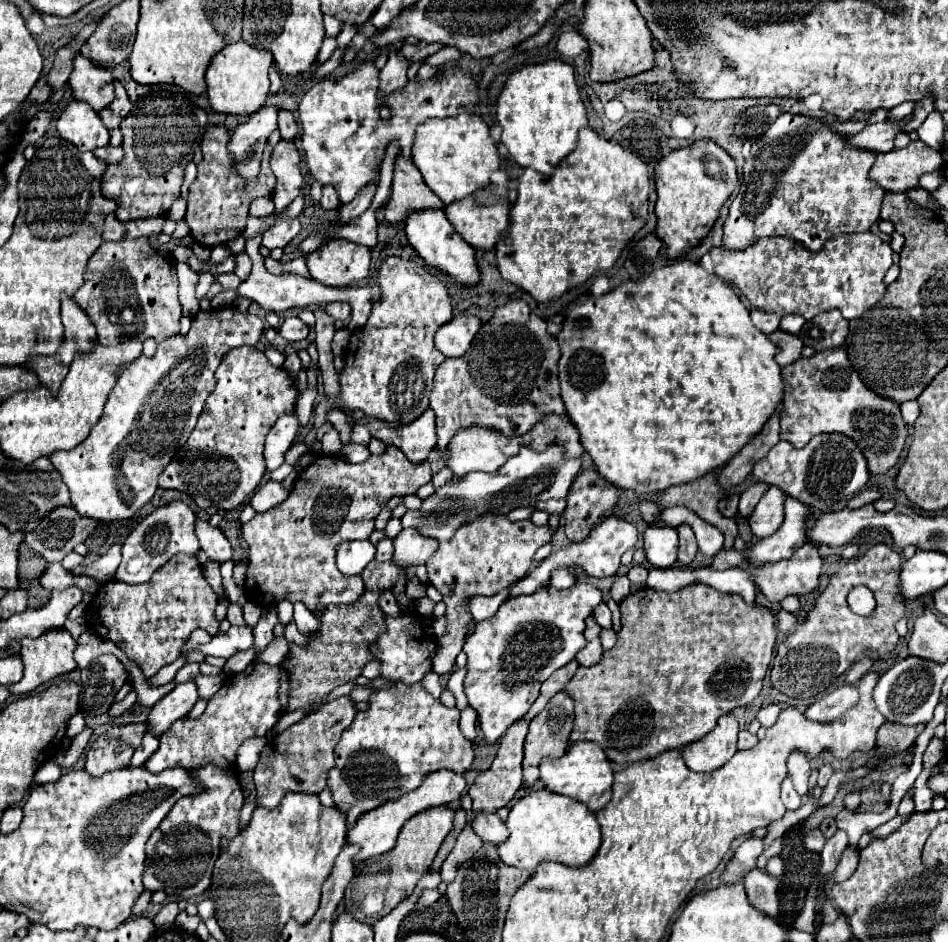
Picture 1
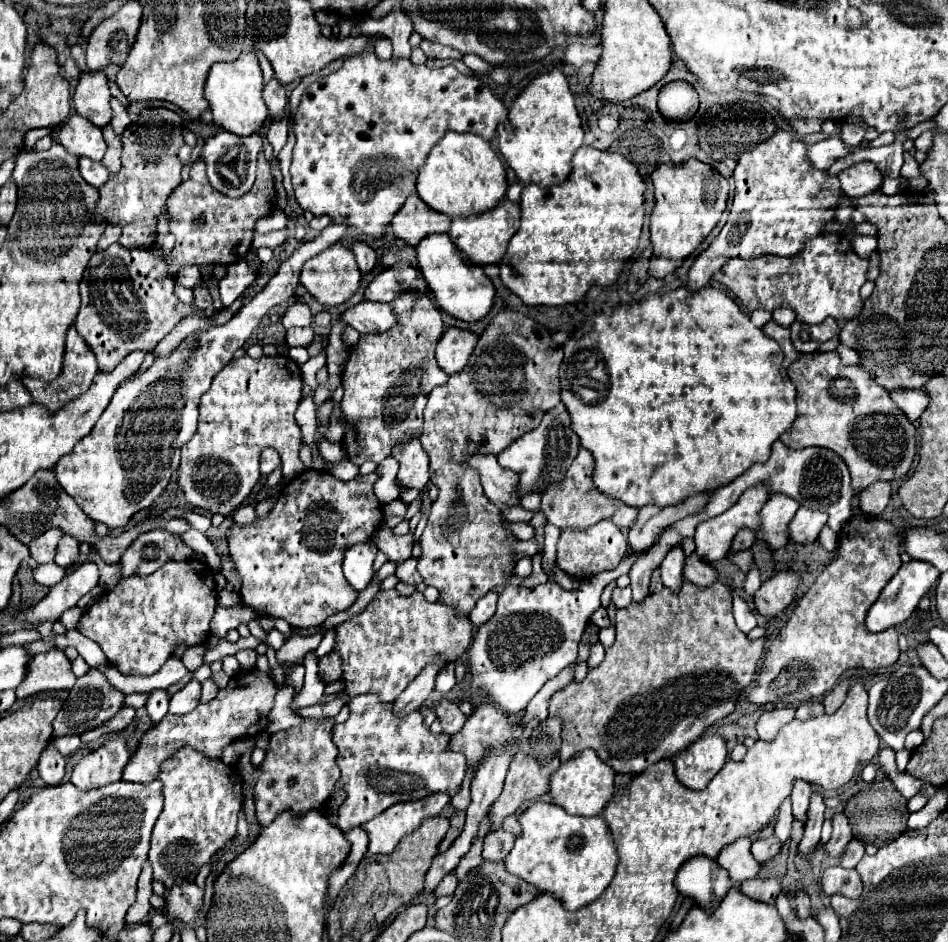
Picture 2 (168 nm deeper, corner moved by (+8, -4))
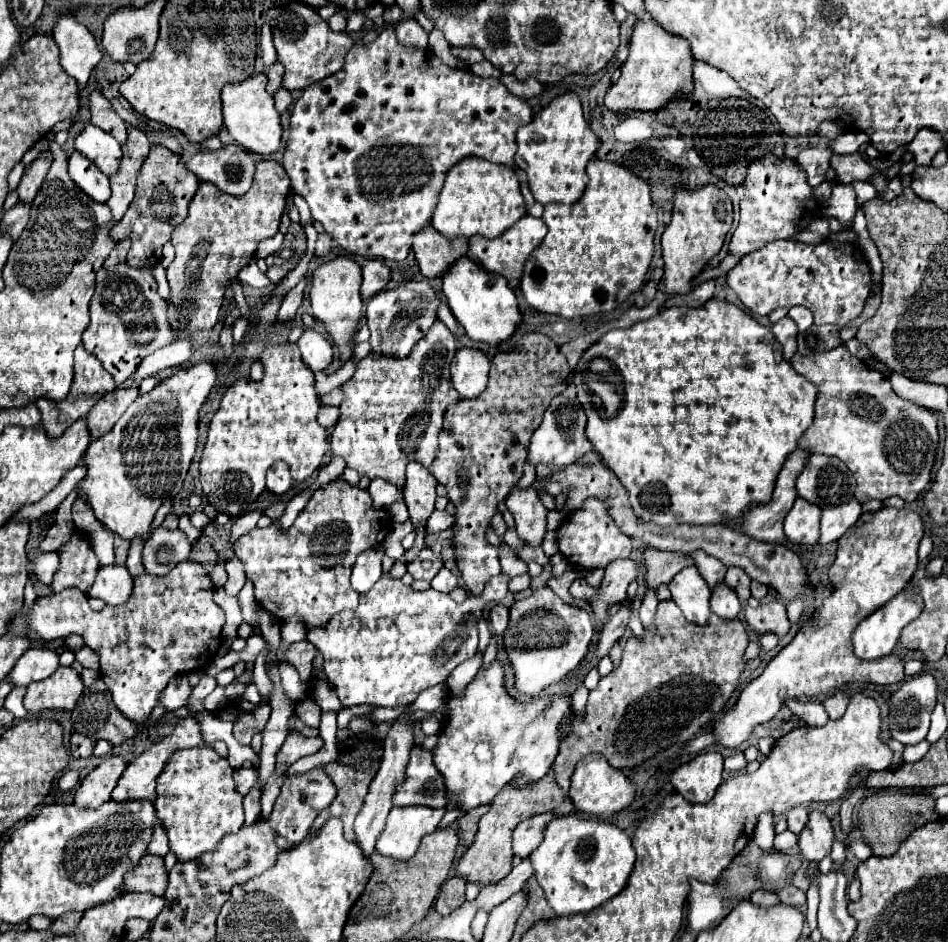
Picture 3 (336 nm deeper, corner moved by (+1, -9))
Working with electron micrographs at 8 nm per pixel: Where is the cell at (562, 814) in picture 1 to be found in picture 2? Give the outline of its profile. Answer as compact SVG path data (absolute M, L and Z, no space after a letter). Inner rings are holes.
M534 802L518 820L522 824L522 834L504 860L512 874L528 880L540 892L556 896L568 910L580 910L606 890L614 878L618 852L602 816L572 816L556 804Z

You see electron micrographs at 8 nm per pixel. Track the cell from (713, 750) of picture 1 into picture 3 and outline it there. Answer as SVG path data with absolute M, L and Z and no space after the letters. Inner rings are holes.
M707 751L683 763L671 775L671 785L691 803L707 803L723 783L723 755Z

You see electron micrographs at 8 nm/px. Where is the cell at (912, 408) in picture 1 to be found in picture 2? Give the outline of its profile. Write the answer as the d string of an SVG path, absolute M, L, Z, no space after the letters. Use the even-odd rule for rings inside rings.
M904 388L904 390L892 390L890 392L892 400L898 404L898 408L912 420L916 422L920 418L920 414L924 412L924 408L928 408L928 394L924 392L924 388Z

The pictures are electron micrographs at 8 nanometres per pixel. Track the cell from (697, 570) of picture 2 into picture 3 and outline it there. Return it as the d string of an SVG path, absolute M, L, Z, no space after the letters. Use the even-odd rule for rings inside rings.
M719 581L711 591L711 611L719 617L739 617L741 601L725 581Z

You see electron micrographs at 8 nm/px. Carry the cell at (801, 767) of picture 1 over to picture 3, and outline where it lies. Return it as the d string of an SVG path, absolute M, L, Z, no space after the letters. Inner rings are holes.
M811 811L809 821L799 833L799 849L801 855L807 861L821 861L829 851L833 843L833 827L831 821L825 813L821 811Z

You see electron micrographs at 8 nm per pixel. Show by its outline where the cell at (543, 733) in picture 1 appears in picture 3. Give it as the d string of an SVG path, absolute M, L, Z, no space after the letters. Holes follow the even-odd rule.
M551 769L543 779L535 781L535 783L527 783L523 787L511 787L507 785L503 789L503 793L499 793L499 797L495 797L495 801L491 803L489 813L485 813L479 821L479 831L475 835L473 845L467 849L467 853L459 859L457 865L457 875L465 875L469 881L477 881L483 885L495 883L499 879L503 879L509 871L511 871L511 859L513 859L513 851L511 851L511 833L515 829L515 825L527 817L533 817L537 813L545 813L545 811L553 811L555 807L559 807L565 799L563 789L559 787L559 783L555 781L555 771Z

